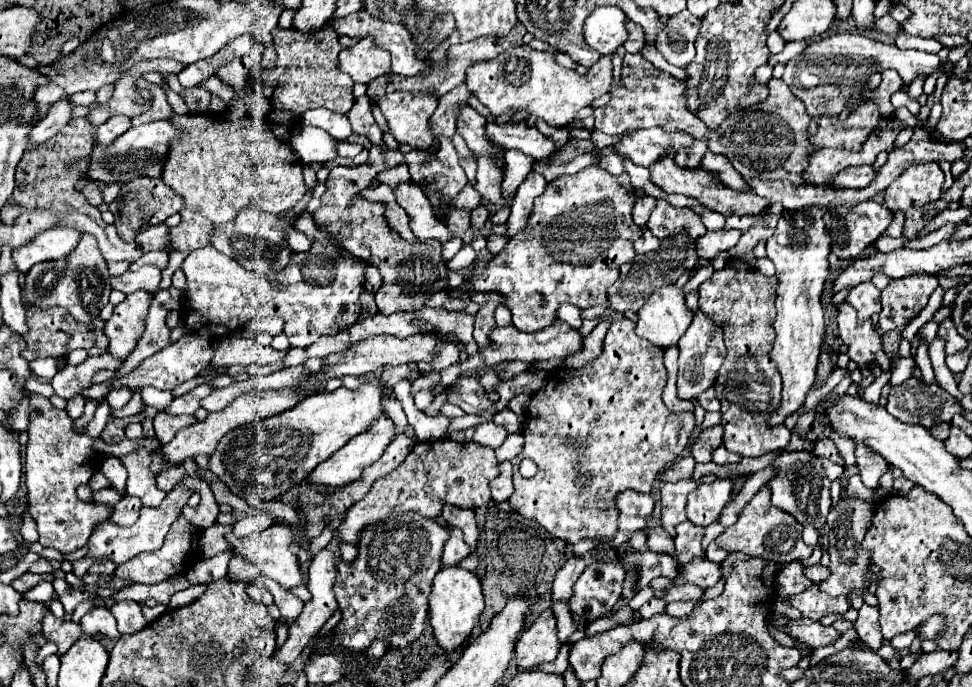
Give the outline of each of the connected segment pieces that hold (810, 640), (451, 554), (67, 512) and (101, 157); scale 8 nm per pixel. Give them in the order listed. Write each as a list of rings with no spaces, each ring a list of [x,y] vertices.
[[[791,619],[783,631],[793,637],[799,639],[801,643],[805,643],[811,649],[817,647],[825,647],[829,643],[833,643],[837,639],[837,631],[833,627],[823,627],[819,621],[811,621],[811,619]]]
[[[451,529],[451,539],[445,545],[445,563],[455,565],[469,555],[471,547],[467,547],[467,543],[463,541],[463,533],[459,533],[459,529]]]
[[[35,395],[35,401],[31,401],[27,435],[29,443],[25,449],[25,475],[31,499],[29,513],[37,523],[39,543],[61,553],[73,553],[89,541],[93,527],[109,517],[109,509],[85,503],[75,495],[75,487],[93,477],[95,465],[101,461],[101,453],[91,449],[93,439],[87,437],[87,433],[77,435],[73,431],[73,419],[63,409],[53,407],[43,395]]]
[[[155,121],[131,127],[129,131],[119,135],[111,145],[107,145],[107,149],[95,143],[95,149],[91,151],[91,165],[87,169],[87,179],[99,183],[125,183],[135,177],[161,177],[169,143],[175,137],[179,137],[179,127],[171,125],[169,121]]]

